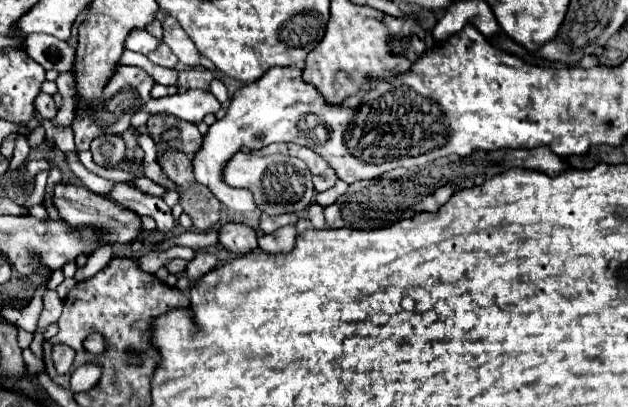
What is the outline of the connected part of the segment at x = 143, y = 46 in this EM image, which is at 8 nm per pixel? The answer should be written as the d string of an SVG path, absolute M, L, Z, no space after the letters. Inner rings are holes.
M132 30L130 36L126 38L126 48L132 52L140 52L140 54L150 54L154 48L158 46L158 40L154 36L150 36L146 30Z

